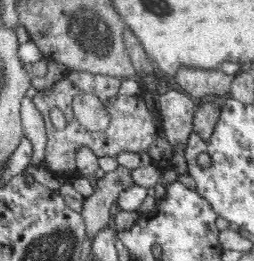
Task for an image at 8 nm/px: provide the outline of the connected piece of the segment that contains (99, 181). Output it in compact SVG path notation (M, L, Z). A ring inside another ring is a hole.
M119 165L115 171L105 172L101 177L92 180L94 193L85 198L81 211L86 235L90 243L96 232L103 230L112 219L110 206L117 201L119 193L128 186L135 186L131 180L130 170Z

